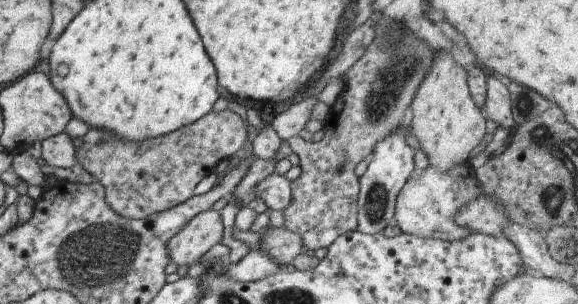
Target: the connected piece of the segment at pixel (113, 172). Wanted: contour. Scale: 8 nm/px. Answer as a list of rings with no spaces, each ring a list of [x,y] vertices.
[[[230,110],[220,112],[209,111],[191,125],[182,127],[169,135],[154,137],[147,141],[123,141],[117,133],[107,129],[90,129],[82,138],[82,146],[75,151],[76,163],[82,166],[98,182],[103,185],[107,205],[124,219],[146,219],[161,211],[191,199],[195,195],[195,187],[207,175],[213,172],[219,161],[233,157],[247,141],[248,125],[243,119]]]

